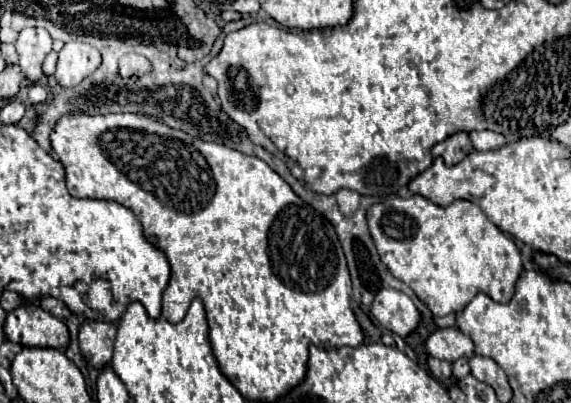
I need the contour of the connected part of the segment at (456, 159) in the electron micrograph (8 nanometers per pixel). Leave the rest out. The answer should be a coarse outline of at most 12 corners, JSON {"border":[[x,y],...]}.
{"border":[[454,133],[434,145],[432,155],[460,163],[470,151],[468,133]]}

